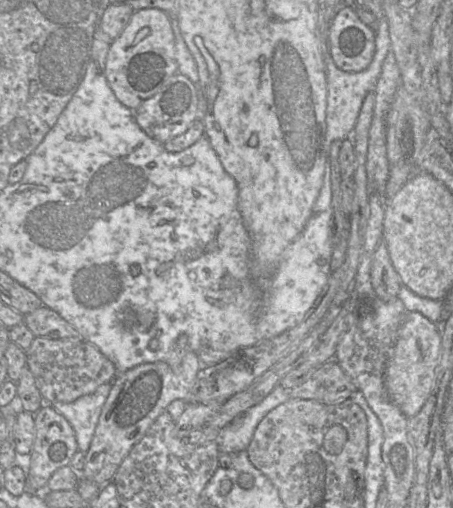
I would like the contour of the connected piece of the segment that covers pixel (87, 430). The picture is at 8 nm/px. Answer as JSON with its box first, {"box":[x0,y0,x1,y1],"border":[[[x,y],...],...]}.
{"box":[52,382,112,453],"border":[[[112,382],[105,383],[91,394],[79,397],[73,402],[56,402],[52,407],[72,426],[78,450],[86,453],[90,447],[99,416],[112,388]]]}

